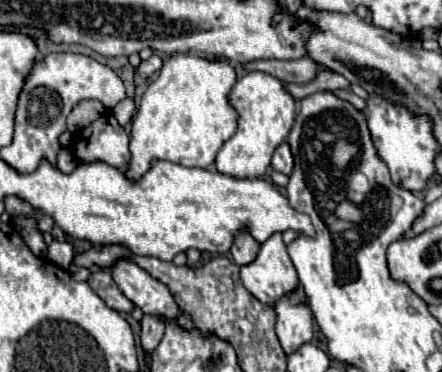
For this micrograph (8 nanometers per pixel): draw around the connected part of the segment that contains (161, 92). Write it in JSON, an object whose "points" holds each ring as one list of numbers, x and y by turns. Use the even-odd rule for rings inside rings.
{"points":[[176,54,168,58,158,74,158,78,146,88,142,102,136,110,136,118,132,118,132,136,130,136,130,162,124,172,126,178,138,182,154,160,168,160,180,166,196,166,208,168,214,164,214,158,222,144,236,132,236,112,228,104,228,92,236,82,234,66,228,60,210,62,208,58,196,54]]}

